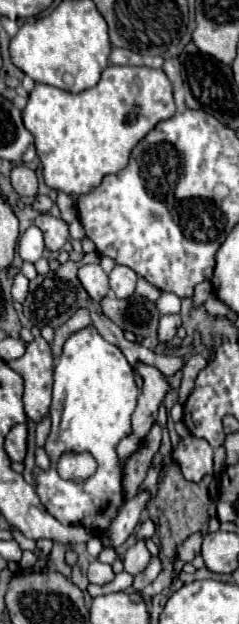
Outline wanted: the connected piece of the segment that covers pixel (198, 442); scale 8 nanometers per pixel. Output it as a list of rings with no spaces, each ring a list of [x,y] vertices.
[[[197,436],[183,438],[177,444],[173,458],[179,462],[183,476],[191,482],[199,482],[205,474],[213,472],[213,448],[207,440]]]

